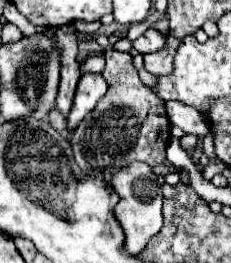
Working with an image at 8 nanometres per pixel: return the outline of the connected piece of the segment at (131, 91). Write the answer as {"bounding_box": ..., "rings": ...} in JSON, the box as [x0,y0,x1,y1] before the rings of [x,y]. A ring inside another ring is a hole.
{"bounding_box":[71,41,175,183],"rings":[[[109,41],[101,45],[107,59],[103,77],[109,83],[109,89],[105,97],[97,103],[97,107],[89,115],[85,115],[85,119],[73,131],[71,147],[73,147],[77,165],[91,179],[101,179],[105,183],[111,181],[117,169],[121,169],[123,165],[131,161],[147,161],[153,167],[153,171],[159,175],[175,171],[165,157],[165,147],[171,137],[171,135],[165,135],[169,131],[165,101],[159,99],[149,87],[141,83],[133,67],[131,53],[121,53],[113,49]],[[131,105],[137,105],[137,107],[131,107]]]}

